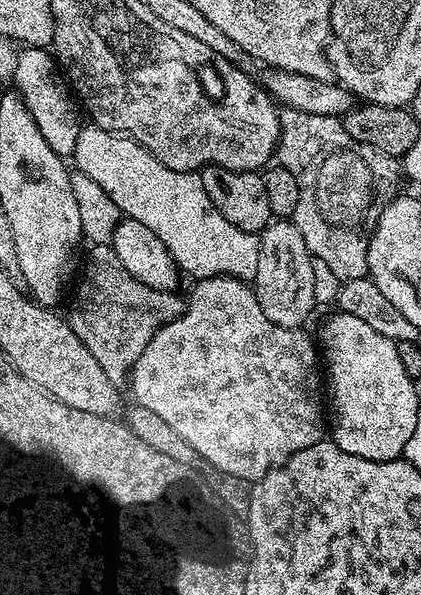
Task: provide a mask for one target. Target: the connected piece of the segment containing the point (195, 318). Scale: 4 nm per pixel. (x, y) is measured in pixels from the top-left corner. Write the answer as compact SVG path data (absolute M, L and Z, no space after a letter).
M220 274L214 278L200 279L194 286L197 287L187 294L188 302L185 311L163 328L159 328L159 332L155 332L151 344L147 344L147 348L143 348L143 356L139 356L139 360L133 365L131 383L133 382L133 394L137 397L136 405L155 412L155 416L162 418L166 424L171 424L171 428L175 428L175 432L179 432L179 436L183 436L183 440L187 440L187 444L191 444L191 448L195 448L195 452L199 452L201 460L209 462L210 467L220 471L222 475L230 474L233 478L249 478L248 480L262 478L269 470L282 466L295 452L299 452L303 448L311 448L311 444L322 441L324 434L321 433L324 430L326 433L327 414L326 411L325 414L321 411L323 374L319 369L318 347L315 345L314 339L312 342L304 334L306 332L304 329L292 330L283 328L279 324L271 324L271 320L267 320L263 308L259 308L256 289L248 281Z

